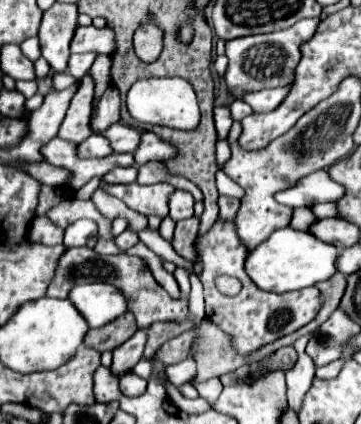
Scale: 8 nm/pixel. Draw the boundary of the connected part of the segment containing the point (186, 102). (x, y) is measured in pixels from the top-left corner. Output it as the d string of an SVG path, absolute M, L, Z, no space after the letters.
M173 77L173 79L145 79L145 81L133 83L133 87L127 93L127 109L129 109L131 117L139 123L165 125L165 127L181 129L181 131L197 129L197 125L201 121L201 113L199 113L199 105L197 105L193 87L187 81L177 79L177 77Z

